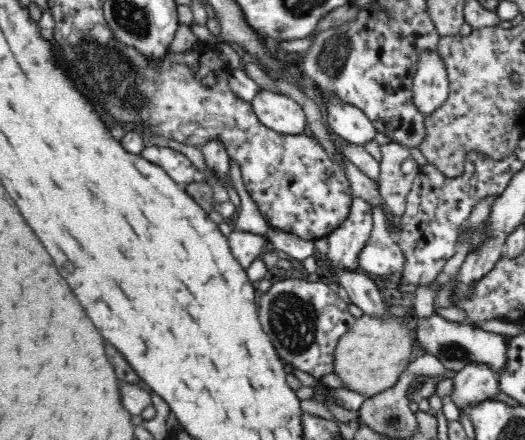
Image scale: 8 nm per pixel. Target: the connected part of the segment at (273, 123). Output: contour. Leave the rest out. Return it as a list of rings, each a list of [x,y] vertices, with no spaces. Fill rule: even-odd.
[[[261,89],[251,105],[258,120],[274,132],[295,135],[302,134],[306,128],[303,108],[284,94]]]

